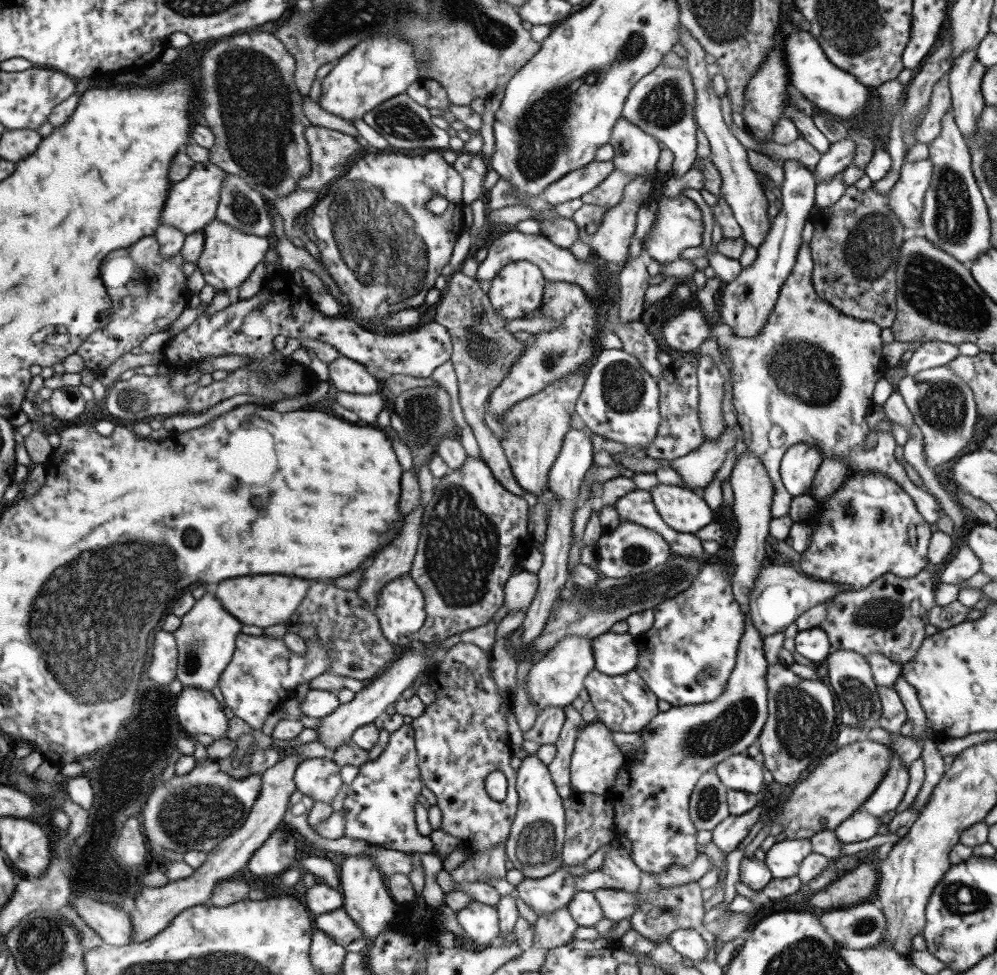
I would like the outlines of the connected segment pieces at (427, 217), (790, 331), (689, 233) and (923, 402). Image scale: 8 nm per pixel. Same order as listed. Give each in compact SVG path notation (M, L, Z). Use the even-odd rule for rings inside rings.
M429 151L423 155L404 155L399 152L382 154L382 153L368 153L361 159L357 160L352 164L343 174L332 180L325 192L325 198L315 203L311 207L311 220L309 219L311 228L313 228L313 234L317 238L317 244L315 244L319 250L320 258L325 268L327 269L328 275L335 282L335 286L338 291L344 296L346 304L348 305L347 317L358 323L365 322L365 324L375 324L379 326L382 324L380 320L391 314L392 312L399 312L400 310L411 308L415 309L424 303L423 297L427 290L433 287L435 278L439 276L441 268L449 262L451 258L451 250L453 250L453 244L457 240L457 237L463 230L463 202L461 201L462 196L462 180L459 173L443 160L443 157L437 151ZM435 196L443 196L447 200L447 209L441 214L433 214L427 210L427 202Z
M800 243L793 266L788 272L787 278L778 290L778 295L771 312L762 324L762 329L753 338L739 338L732 333L727 325L712 325L704 317L700 309L693 307L679 309L674 316L667 315L661 326L663 340L673 350L691 352L699 349L699 346L709 337L715 338L717 347L727 350L731 362L733 362L732 378L732 405L736 412L736 422L742 428L742 438L747 449L758 456L767 476L773 485L773 496L770 504L771 518L781 518L788 514L791 495L781 484L778 468L783 453L794 444L805 443L814 445L822 450L822 458L842 458L850 468L850 474L874 470L891 480L894 480L908 494L913 501L916 511L928 524L936 523L941 510L937 506L933 496L925 493L914 485L903 467L893 457L896 446L895 439L889 431L879 431L873 448L864 448L864 442L870 428L864 421L865 412L871 407L872 390L875 383L884 375L880 340L880 326L874 322L859 320L843 314L837 308L832 307L825 299L817 296L812 287L812 259L809 255L809 247Z
M683 195L675 196L675 198L661 197L656 202L656 212L656 219L644 242L644 249L650 258L658 262L659 266L677 260L683 248L700 246L701 232L703 230L701 212L689 198Z
M946 365L928 368L913 376L905 375L895 390L902 396L914 425L922 434L924 459L929 468L955 458L969 444L978 416L972 390Z

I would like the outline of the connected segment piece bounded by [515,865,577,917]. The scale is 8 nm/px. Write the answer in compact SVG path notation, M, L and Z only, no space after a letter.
M566 865L547 876L538 879L523 879L515 886L515 896L519 896L537 917L548 915L556 908L563 908L575 894L573 876Z

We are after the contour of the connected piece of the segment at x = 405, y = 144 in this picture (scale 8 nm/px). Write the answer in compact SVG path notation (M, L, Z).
M404 93L381 102L375 109L366 112L361 120L375 132L378 132L381 137L385 138L387 145L396 150L399 148L401 150L417 150L417 148L441 149L449 146L447 132L431 124L427 108L419 106Z

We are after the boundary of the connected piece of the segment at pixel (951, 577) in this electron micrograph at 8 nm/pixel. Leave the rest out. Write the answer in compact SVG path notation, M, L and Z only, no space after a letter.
M965 536L957 546L957 552L949 558L939 574L939 582L943 584L961 584L979 571L979 559L973 556L969 546L965 544Z

